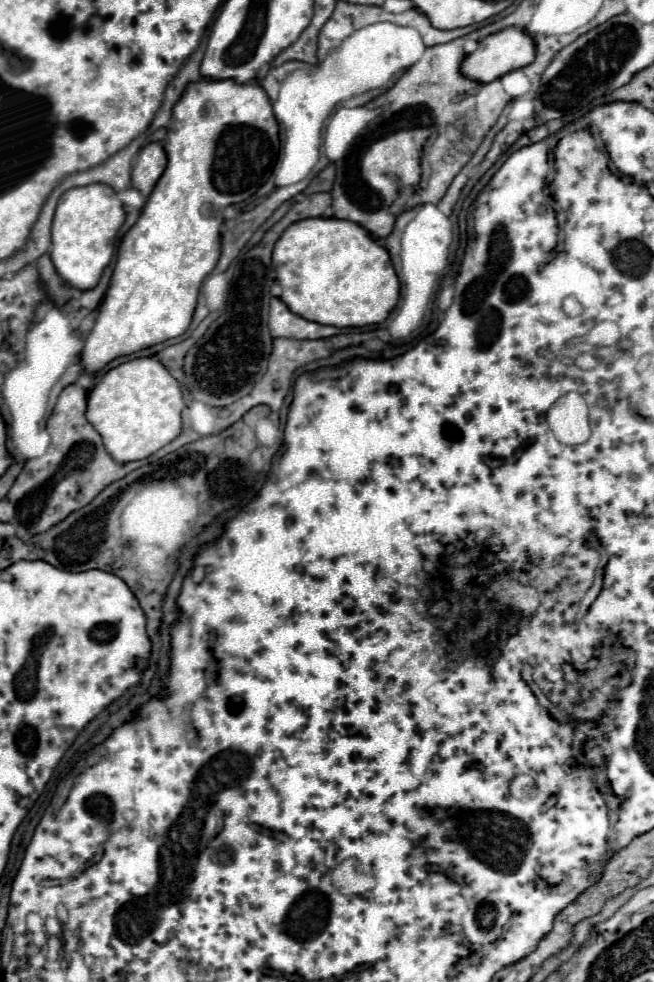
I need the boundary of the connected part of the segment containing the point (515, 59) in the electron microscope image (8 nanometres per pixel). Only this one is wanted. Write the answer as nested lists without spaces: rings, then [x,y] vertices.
[[[505,28],[501,32],[495,32],[487,38],[483,38],[479,42],[479,48],[469,54],[465,58],[465,62],[461,64],[461,74],[465,74],[465,78],[473,78],[475,82],[493,82],[513,70],[521,70],[525,66],[529,66],[535,60],[535,44],[533,38],[519,28]]]

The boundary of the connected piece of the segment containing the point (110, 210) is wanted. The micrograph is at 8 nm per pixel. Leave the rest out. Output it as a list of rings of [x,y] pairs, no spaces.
[[[89,184],[67,190],[55,208],[53,218],[53,238],[49,246],[49,256],[55,264],[57,274],[79,290],[89,290],[97,286],[103,270],[113,258],[113,244],[119,228],[125,222],[123,202],[117,192],[105,184]]]

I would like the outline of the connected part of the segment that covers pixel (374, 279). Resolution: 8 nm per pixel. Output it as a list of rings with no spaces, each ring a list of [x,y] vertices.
[[[305,218],[305,220],[295,222],[275,242],[275,248],[273,248],[273,268],[275,268],[277,282],[283,288],[281,300],[289,306],[289,310],[293,310],[293,314],[301,314],[301,318],[309,318],[311,322],[317,322],[317,324],[327,324],[327,326],[337,326],[337,328],[361,328],[361,326],[367,326],[367,324],[379,324],[379,322],[383,322],[391,314],[391,310],[399,302],[399,280],[397,280],[395,270],[393,270],[389,252],[383,246],[379,246],[365,228],[361,228],[359,224],[349,222],[349,220],[337,220],[337,218]]]

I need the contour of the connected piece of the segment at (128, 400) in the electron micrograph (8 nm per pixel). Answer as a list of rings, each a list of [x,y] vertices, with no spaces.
[[[135,358],[103,374],[87,396],[85,416],[101,434],[117,462],[143,460],[169,444],[181,432],[183,392],[179,382],[155,358]]]

